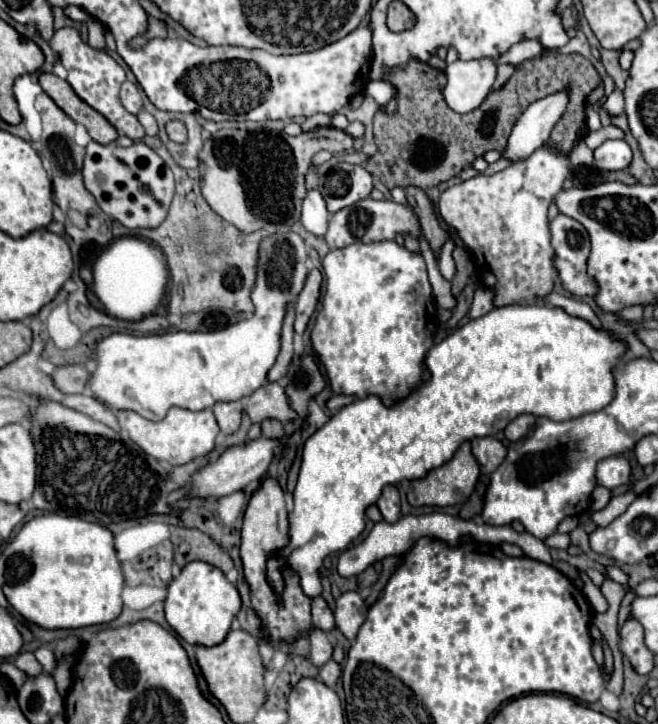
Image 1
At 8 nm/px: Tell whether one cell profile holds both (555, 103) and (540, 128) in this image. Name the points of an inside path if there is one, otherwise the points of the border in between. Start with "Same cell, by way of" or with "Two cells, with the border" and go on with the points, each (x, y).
Same cell, by way of (543, 118)

